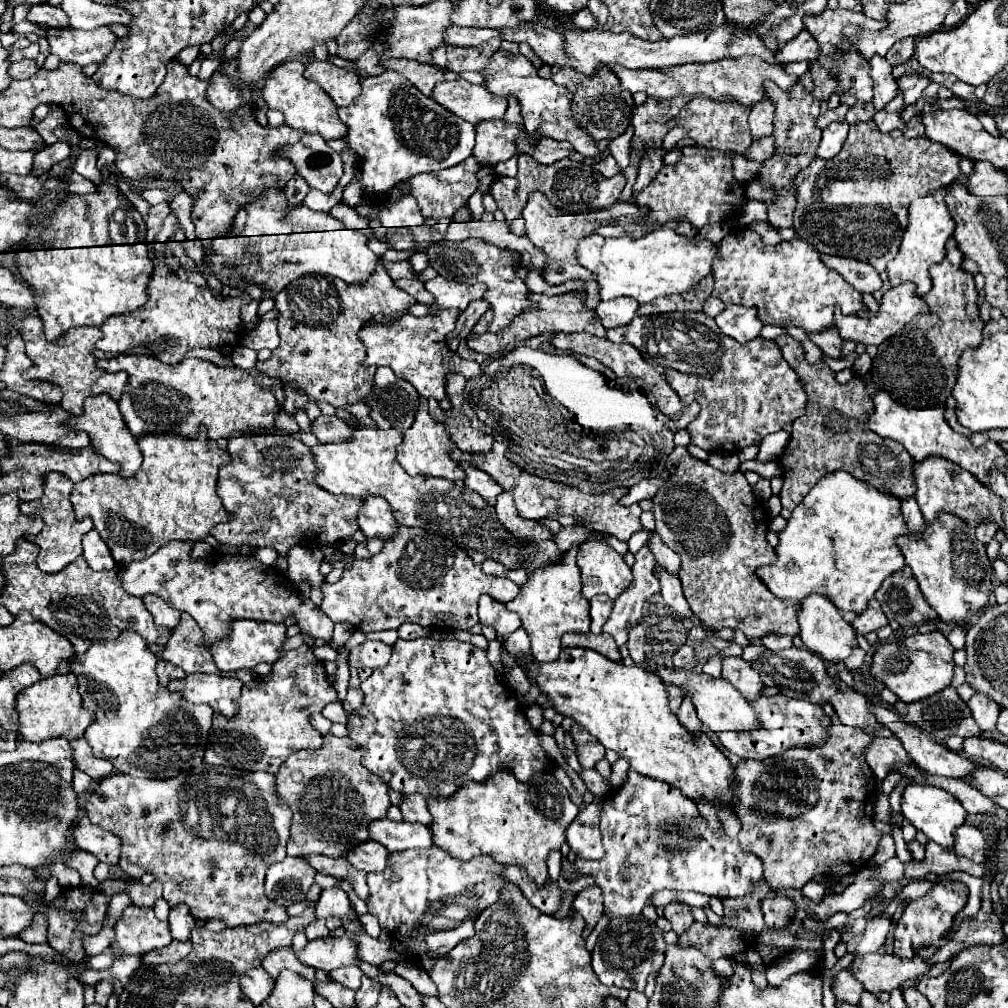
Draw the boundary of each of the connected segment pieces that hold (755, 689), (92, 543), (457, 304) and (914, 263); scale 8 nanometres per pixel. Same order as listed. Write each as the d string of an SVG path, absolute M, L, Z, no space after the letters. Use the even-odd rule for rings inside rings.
M741 656L723 658L723 678L729 680L751 702L763 696L765 684L761 682L759 672L755 672Z
M91 530L83 536L83 558L91 570L107 570L115 566L109 546L101 540L97 530Z
M437 276L429 282L425 282L425 288L435 296L435 310L441 312L445 308L457 308L465 310L471 302L471 292L467 284L457 284L453 280L447 280L443 276Z
M937 190L925 198L913 200L909 208L909 226L905 230L899 254L895 256L893 262L887 264L889 280L893 286L899 286L903 282L913 282L916 285L917 296L923 296L931 290L931 276L929 268L945 258L945 244L955 232L955 220L949 216L949 208L945 204L945 192L947 190Z

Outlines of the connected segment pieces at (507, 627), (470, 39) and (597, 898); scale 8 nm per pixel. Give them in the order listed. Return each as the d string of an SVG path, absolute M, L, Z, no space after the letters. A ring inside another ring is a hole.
M491 596L479 598L479 618L483 626L491 626L499 638L507 638L521 626L521 618L515 612L509 612L505 604L493 600Z
M449 28L447 32L447 44L455 44L455 46L479 46L491 38L499 38L503 40L503 34L499 30L485 30L485 28Z
M589 886L589 888L581 890L575 896L575 900L573 900L573 912L581 914L585 918L585 932L583 932L583 936L589 936L591 930L595 928L597 920L603 914L603 894L601 894L601 888Z

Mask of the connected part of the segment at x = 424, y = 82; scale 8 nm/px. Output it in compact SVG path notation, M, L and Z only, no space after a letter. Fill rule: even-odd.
M391 58L387 62L383 62L385 68L393 68L401 74L405 74L405 78L417 86L425 96L431 96L433 86L437 82L443 82L443 70L437 68L435 64L421 64L417 60L405 60L405 58Z

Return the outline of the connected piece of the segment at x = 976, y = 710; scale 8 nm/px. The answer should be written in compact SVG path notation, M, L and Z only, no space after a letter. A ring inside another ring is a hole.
M975 694L967 702L967 706L971 708L971 716L983 732L993 732L995 730L995 722L997 722L997 716L999 716L1001 708L997 704L993 704L993 700L985 700L985 696Z

